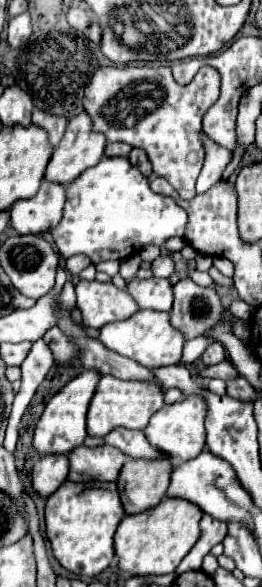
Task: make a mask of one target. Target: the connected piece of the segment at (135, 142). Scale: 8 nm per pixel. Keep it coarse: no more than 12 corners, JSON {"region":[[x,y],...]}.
{"region":[[99,67],[83,93],[93,131],[147,153],[183,199],[203,167],[219,73]]}

